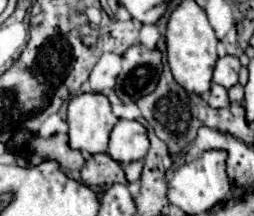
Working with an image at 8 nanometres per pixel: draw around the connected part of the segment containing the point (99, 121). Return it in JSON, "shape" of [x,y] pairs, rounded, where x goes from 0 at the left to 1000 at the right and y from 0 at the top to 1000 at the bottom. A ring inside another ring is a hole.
{"shape":[[[307,435],[276,463],[276,676],[323,704],[354,704],[354,713],[386,713],[386,704],[417,704],[425,694],[425,639],[441,593],[457,583],[465,546],[441,528],[433,472],[409,435]]]}

